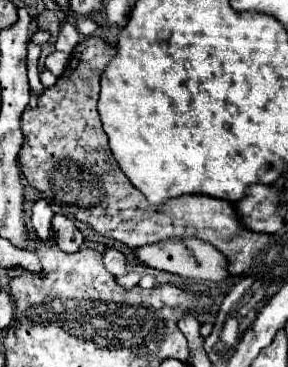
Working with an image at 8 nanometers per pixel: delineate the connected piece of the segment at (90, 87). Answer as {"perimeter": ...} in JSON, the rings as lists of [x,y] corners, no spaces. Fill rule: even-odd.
{"perimeter":[[[96,35],[80,39],[56,85],[42,91],[36,107],[24,111],[24,147],[18,155],[22,175],[50,203],[62,207],[66,217],[86,223],[104,237],[122,241],[128,247],[162,241],[170,235],[198,237],[226,257],[230,275],[246,273],[254,257],[272,241],[270,235],[244,229],[232,203],[204,195],[184,195],[164,205],[150,205],[116,165],[96,109],[100,75],[114,53],[116,49]]]}

